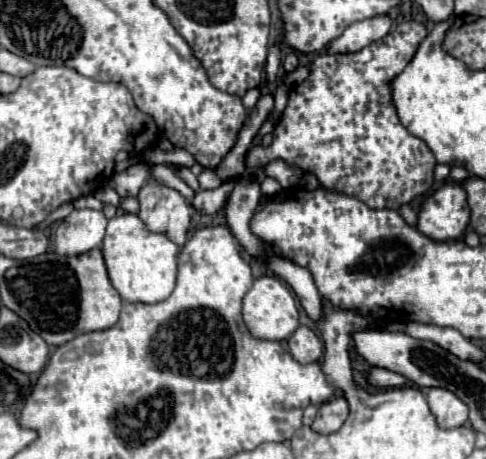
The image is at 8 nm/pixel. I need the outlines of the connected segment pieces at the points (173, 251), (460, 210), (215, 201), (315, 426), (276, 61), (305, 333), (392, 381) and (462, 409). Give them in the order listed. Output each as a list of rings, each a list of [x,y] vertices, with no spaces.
[[[136,214],[114,216],[108,222],[102,244],[102,256],[106,260],[110,282],[114,284],[116,292],[122,296],[124,302],[156,304],[172,294],[178,272],[176,268],[178,246],[170,242],[164,234],[154,234],[146,230],[144,222]]]
[[[446,182],[422,202],[416,228],[432,240],[446,242],[464,236],[468,222],[470,208],[464,188],[456,182]]]
[[[231,178],[216,188],[216,190],[198,190],[192,198],[192,206],[198,210],[198,212],[204,212],[204,214],[216,214],[220,210],[220,206],[224,204],[226,200],[226,190],[228,188],[234,188],[237,180]]]
[[[332,398],[320,406],[318,416],[310,428],[318,434],[330,434],[336,432],[346,418],[348,418],[348,402],[344,398]]]
[[[272,46],[270,52],[268,52],[268,64],[266,64],[266,74],[268,74],[268,80],[270,82],[276,80],[278,68],[280,68],[280,48],[278,46]]]
[[[300,326],[288,340],[288,350],[300,364],[310,364],[322,358],[324,354],[324,342],[308,328]]]
[[[370,368],[366,380],[376,388],[398,388],[398,386],[404,386],[404,382],[406,382],[404,376],[390,372],[386,368]]]
[[[430,388],[426,400],[440,428],[458,428],[468,424],[468,406],[452,392],[442,388]]]

